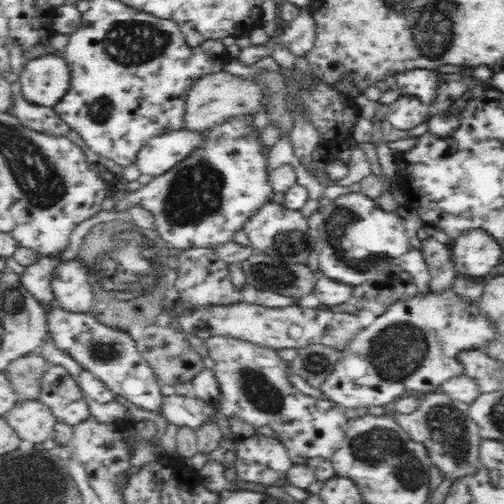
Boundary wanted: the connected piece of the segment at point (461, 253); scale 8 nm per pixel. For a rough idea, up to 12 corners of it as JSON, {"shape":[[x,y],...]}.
{"shape":[[484,230],[451,241],[457,274],[484,276],[503,251]]}

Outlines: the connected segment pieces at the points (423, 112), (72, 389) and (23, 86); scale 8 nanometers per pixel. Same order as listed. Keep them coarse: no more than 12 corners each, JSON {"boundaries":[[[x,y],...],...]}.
{"boundaries":[[[402,94],[389,105],[385,120],[410,131],[429,117],[429,106]],[[51,365],[40,402],[58,422],[78,426],[91,418],[76,379]],[[61,53],[29,60],[16,88],[32,104],[55,106],[70,85]]]}

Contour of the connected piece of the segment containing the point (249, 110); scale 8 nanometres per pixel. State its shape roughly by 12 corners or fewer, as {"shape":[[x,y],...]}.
{"shape":[[226,70],[185,91],[183,124],[200,134],[254,115],[262,84]]}

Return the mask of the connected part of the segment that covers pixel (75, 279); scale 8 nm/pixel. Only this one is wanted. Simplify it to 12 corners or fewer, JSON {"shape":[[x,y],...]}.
{"shape":[[76,258],[54,268],[60,309],[88,313],[95,302],[87,268]]}

